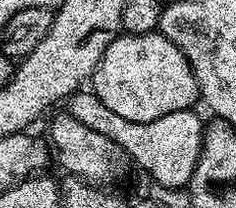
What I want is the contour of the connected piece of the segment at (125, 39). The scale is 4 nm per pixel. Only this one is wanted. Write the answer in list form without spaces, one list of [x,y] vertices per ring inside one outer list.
[[[158,30],[145,35],[122,33],[114,39],[101,56],[91,90],[113,114],[133,122],[149,122],[177,110],[189,110],[199,100],[199,87],[188,59]]]

